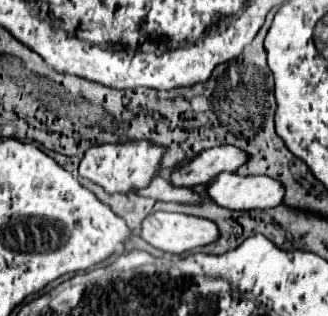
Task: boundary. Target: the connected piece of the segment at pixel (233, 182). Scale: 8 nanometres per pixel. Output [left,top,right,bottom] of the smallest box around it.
[206,172,282,210]

